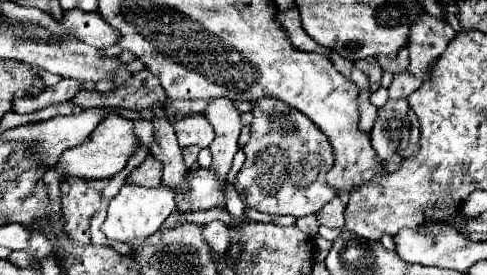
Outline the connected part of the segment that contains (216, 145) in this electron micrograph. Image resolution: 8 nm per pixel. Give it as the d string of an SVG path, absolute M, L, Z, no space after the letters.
M215 98L205 108L205 116L213 124L213 128L215 128L215 140L209 146L211 156L213 156L211 170L221 180L225 180L227 172L231 168L233 156L239 150L237 138L239 138L241 128L243 128L241 112L235 108L235 104L231 100Z

